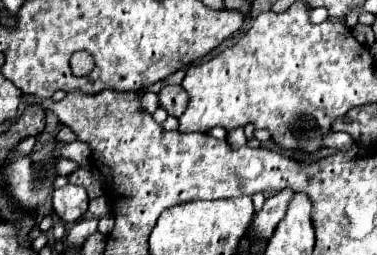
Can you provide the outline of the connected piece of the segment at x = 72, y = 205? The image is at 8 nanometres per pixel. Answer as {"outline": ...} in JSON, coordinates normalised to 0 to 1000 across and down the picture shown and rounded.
{"outline":[[[175,722],[170,737],[143,745],[138,808],[170,878],[207,871],[233,824],[233,761],[218,729]]]}

